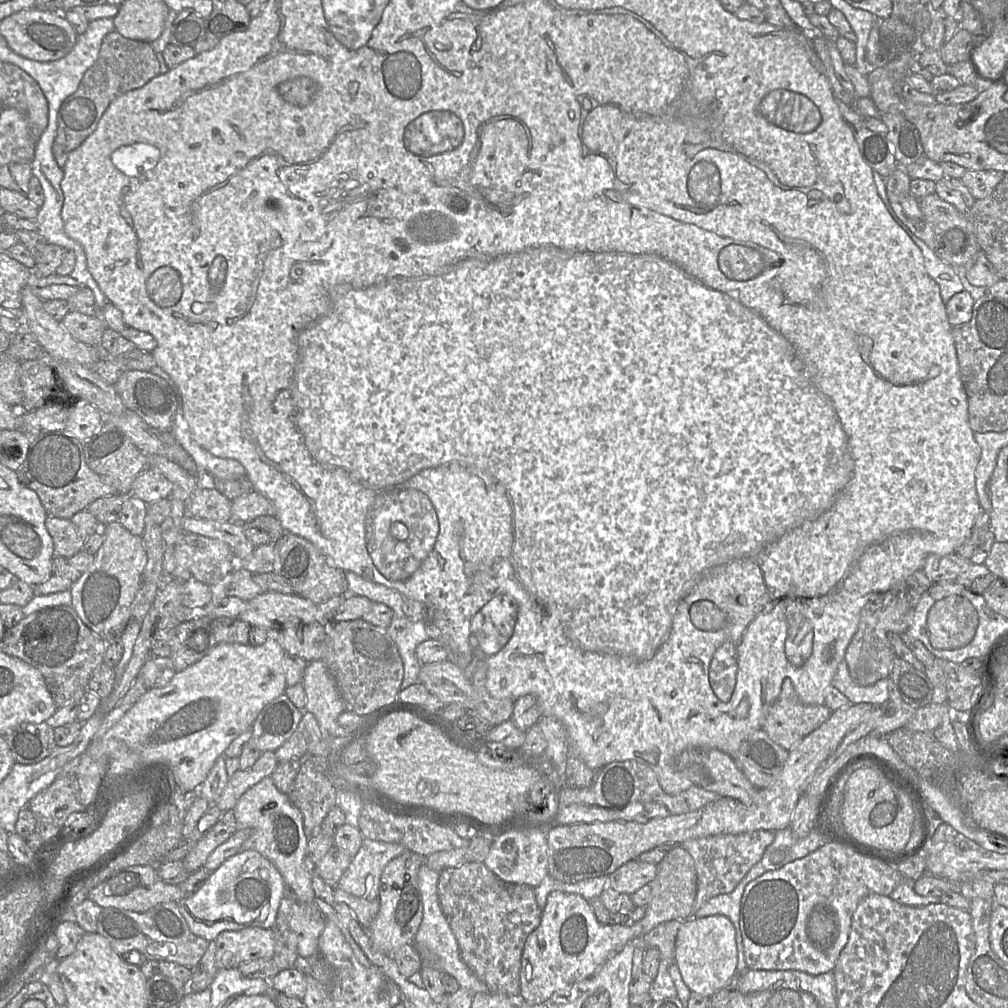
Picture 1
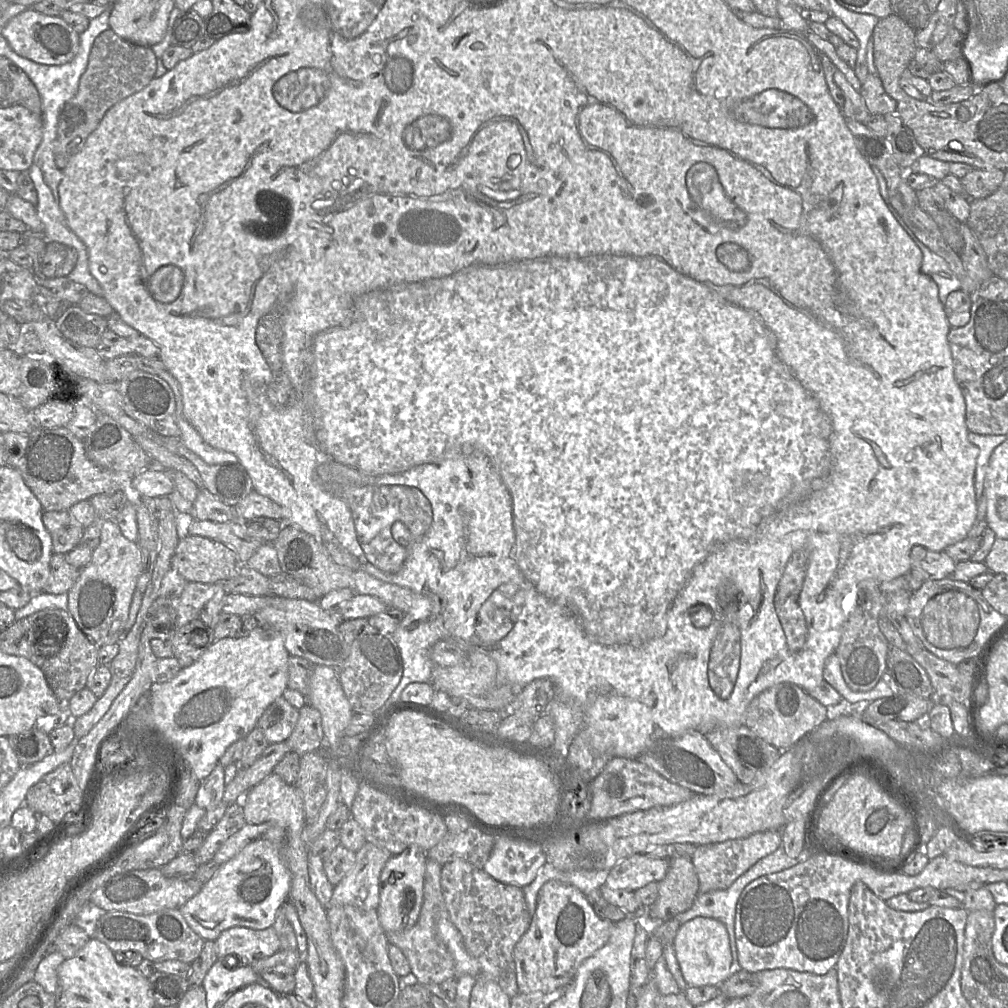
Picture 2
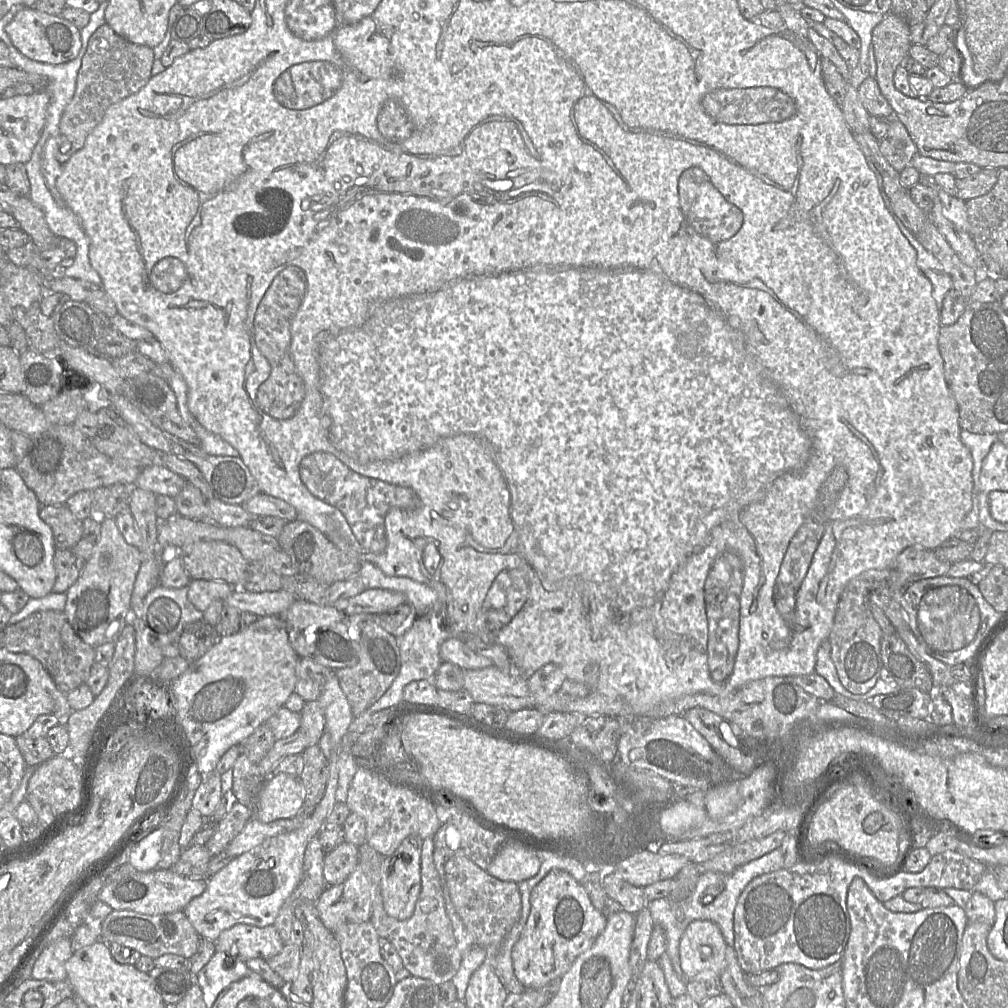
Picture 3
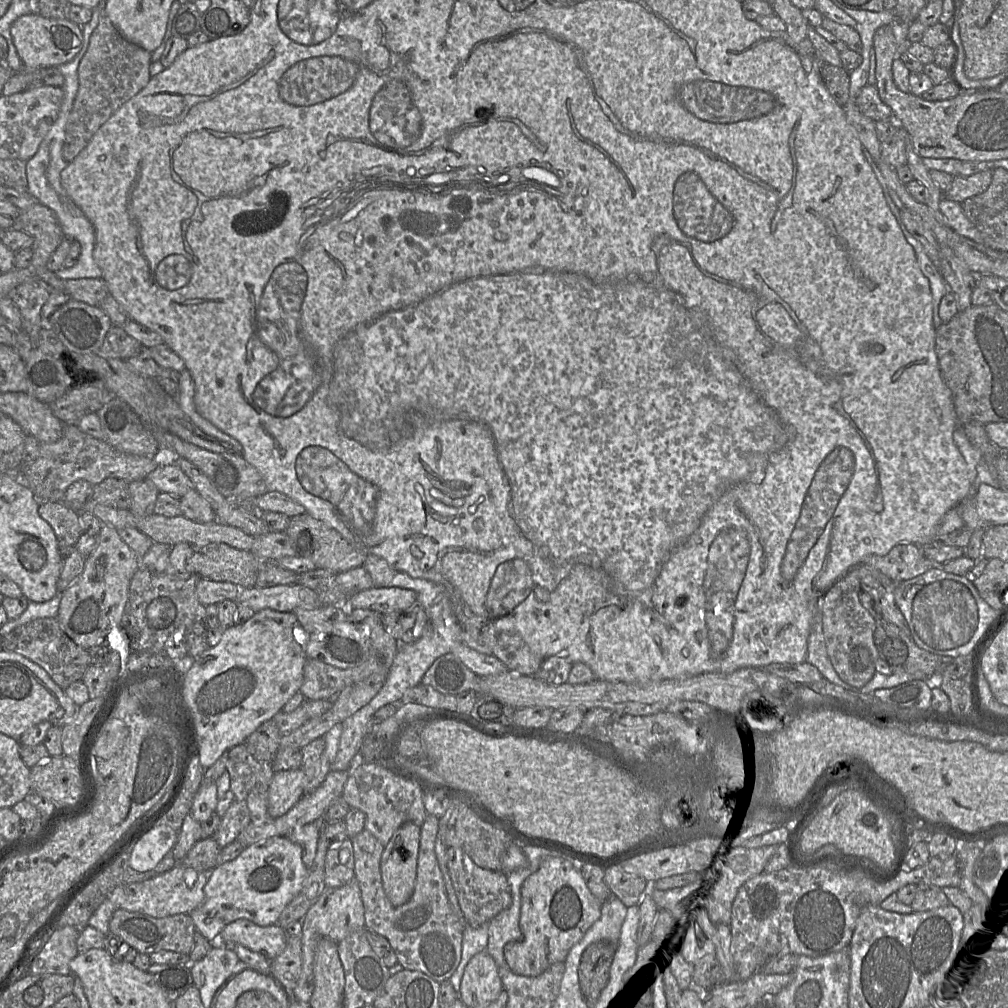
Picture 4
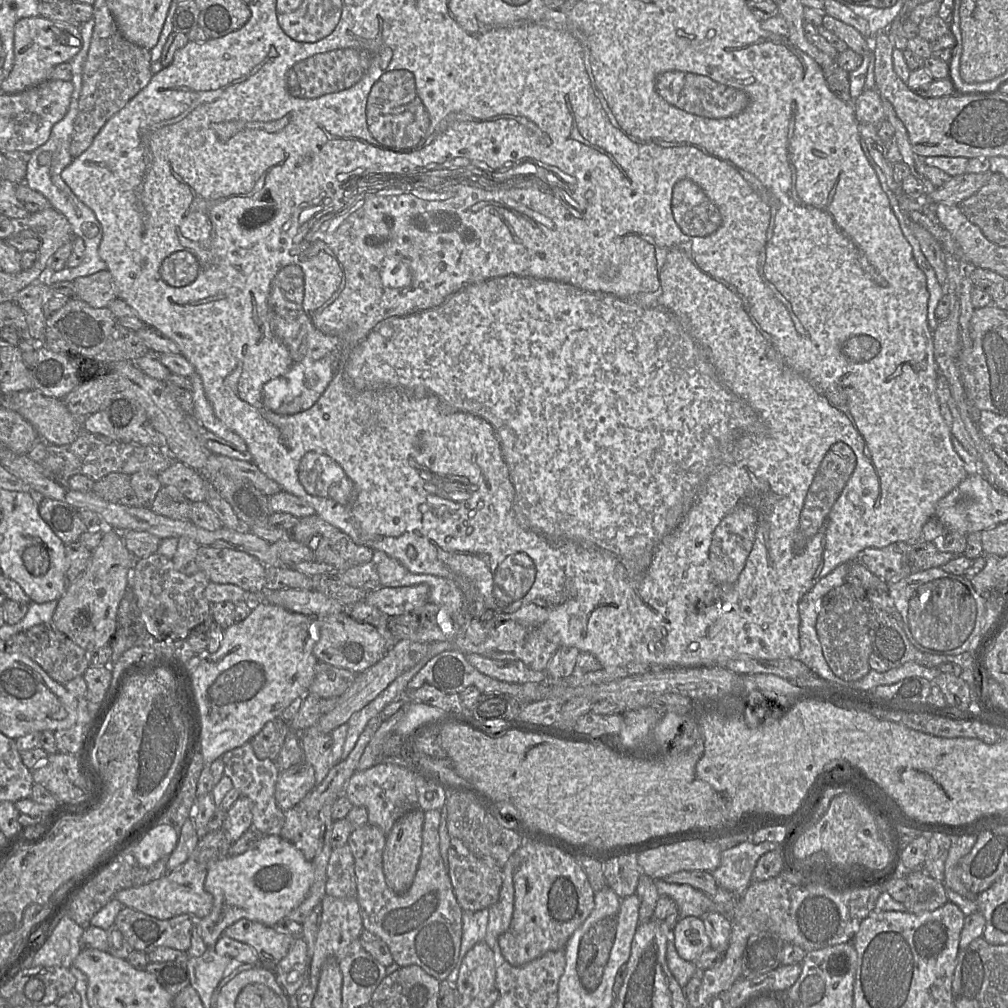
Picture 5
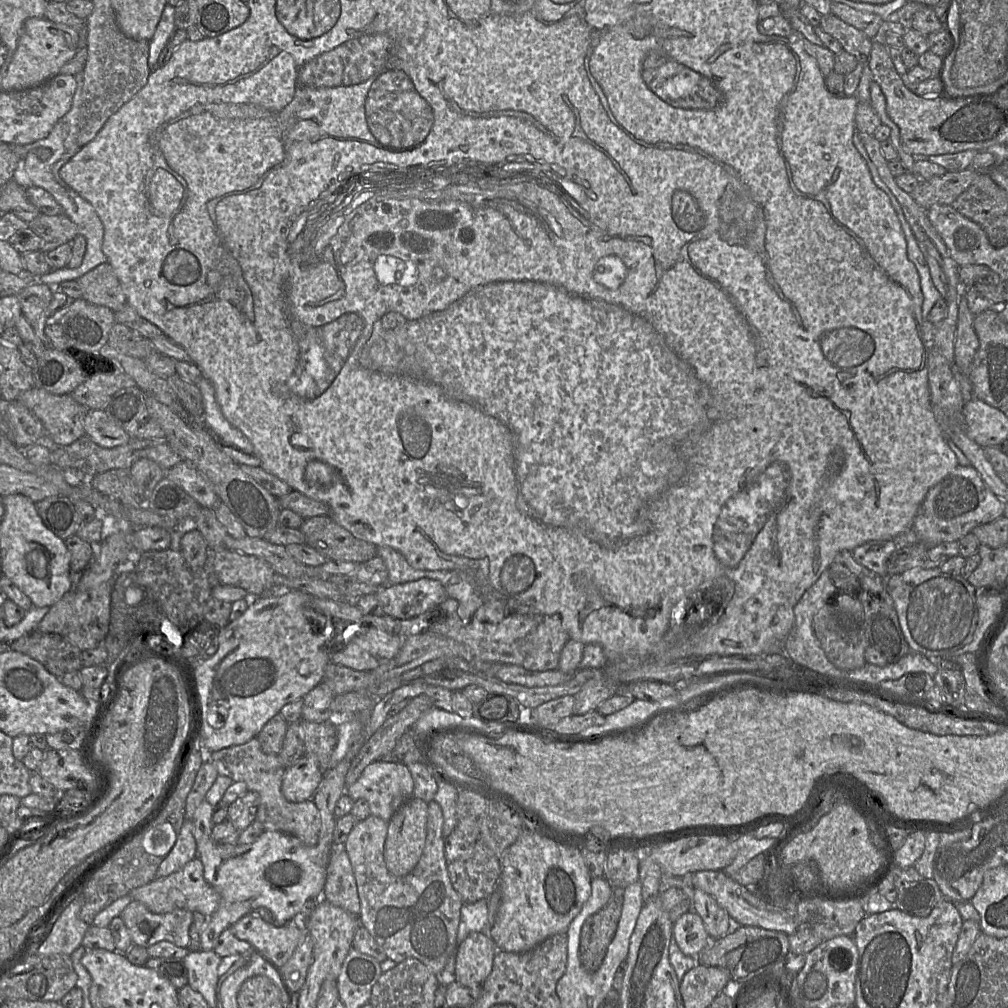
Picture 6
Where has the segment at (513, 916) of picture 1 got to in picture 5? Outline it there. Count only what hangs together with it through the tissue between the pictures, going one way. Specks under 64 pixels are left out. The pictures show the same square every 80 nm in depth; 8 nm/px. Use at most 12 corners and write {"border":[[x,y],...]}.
{"border":[[451,838],[448,875],[463,911],[499,899],[502,869]]}

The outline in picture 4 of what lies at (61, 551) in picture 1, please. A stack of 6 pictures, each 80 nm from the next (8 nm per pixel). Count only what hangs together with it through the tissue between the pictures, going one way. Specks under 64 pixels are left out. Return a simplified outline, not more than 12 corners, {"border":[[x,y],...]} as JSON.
{"border":[[40,501],[39,515],[59,547],[83,534],[79,513],[57,501]]}

